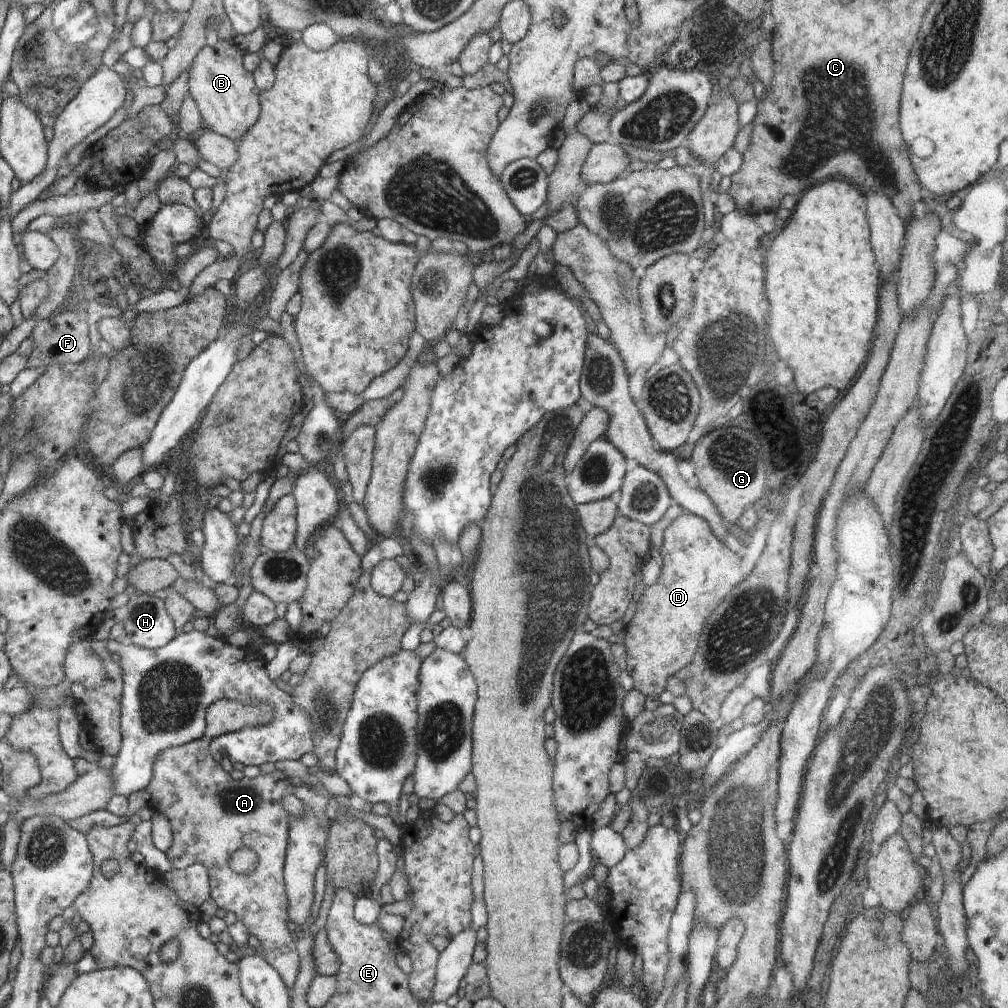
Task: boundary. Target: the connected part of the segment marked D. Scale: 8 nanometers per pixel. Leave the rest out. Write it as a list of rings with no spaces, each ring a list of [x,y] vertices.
[[[684,511],[673,520],[663,533],[663,544],[659,549],[663,563],[662,572],[656,584],[648,585],[643,596],[637,601],[632,620],[624,626],[626,630],[625,649],[627,650],[627,671],[633,678],[633,688],[645,697],[667,690],[667,680],[681,671],[696,654],[698,638],[702,634],[704,622],[728,594],[730,590],[744,580],[740,570],[740,558],[730,552],[714,536],[707,522],[698,515]]]

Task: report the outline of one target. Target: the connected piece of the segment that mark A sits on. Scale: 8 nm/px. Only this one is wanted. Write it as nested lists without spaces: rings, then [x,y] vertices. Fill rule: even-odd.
[[[220,699],[213,702],[208,710],[208,726],[200,740],[195,740],[179,747],[172,747],[157,754],[153,766],[153,777],[149,782],[150,807],[152,810],[164,813],[170,821],[173,834],[172,848],[166,853],[174,869],[186,868],[190,865],[203,864],[211,876],[211,897],[217,908],[227,912],[234,912],[238,920],[252,936],[260,941],[260,951],[264,951],[264,959],[282,977],[288,990],[293,987],[297,979],[297,970],[301,963],[298,951],[294,944],[292,932],[288,931],[289,916],[288,897],[285,891],[283,868],[285,863],[286,847],[288,844],[288,827],[291,815],[282,806],[284,794],[294,794],[295,786],[290,784],[290,773],[275,769],[266,776],[260,775],[250,779],[244,777],[235,780],[222,769],[220,764],[212,759],[209,753],[209,744],[213,738],[229,731],[239,731],[246,727],[261,727],[270,725],[274,720],[273,706],[263,703],[241,703],[230,699]],[[248,847],[257,854],[257,867],[250,874],[236,874],[229,865],[229,858],[239,848]]]

